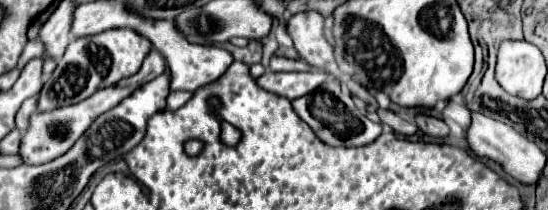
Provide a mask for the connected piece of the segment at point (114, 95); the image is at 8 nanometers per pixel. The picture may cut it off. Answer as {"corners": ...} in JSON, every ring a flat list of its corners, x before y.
{"corners":[[153,49,153,51,145,57,141,69,139,69,135,75,125,77,125,79,121,79,119,83,115,83,115,85,111,85,111,87,99,89,97,93,93,93,91,97,87,97,87,99,81,101,81,103,67,105,67,107,57,107,57,109,53,109,53,111,35,111,35,113,31,115,31,125,29,125,29,129,27,129,25,137,21,139,21,149,19,149,19,153,21,153,23,161,25,161,27,165,39,165,39,163,49,163,49,161,53,161,53,159,65,155,65,153,75,145,75,141,89,129,89,125,91,125,101,113,105,113,105,111,109,111,111,107,115,107,115,105,117,105,119,101,123,101,129,93,133,93,135,87,147,83,147,81,151,81,151,79,155,79,155,77,161,75,163,71,165,71,165,57,163,57,159,51]]}

